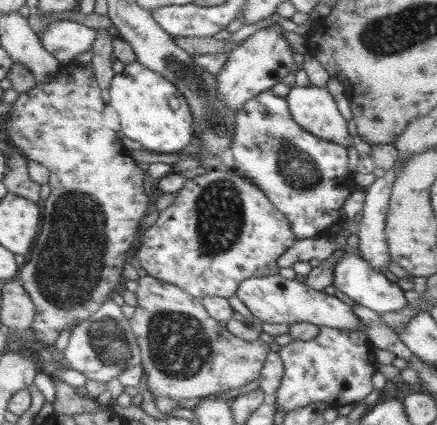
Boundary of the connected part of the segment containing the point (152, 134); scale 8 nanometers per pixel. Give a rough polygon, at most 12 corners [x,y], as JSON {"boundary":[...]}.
{"boundary":[[142,63],[110,80],[120,131],[181,153],[195,135],[184,97]]}

